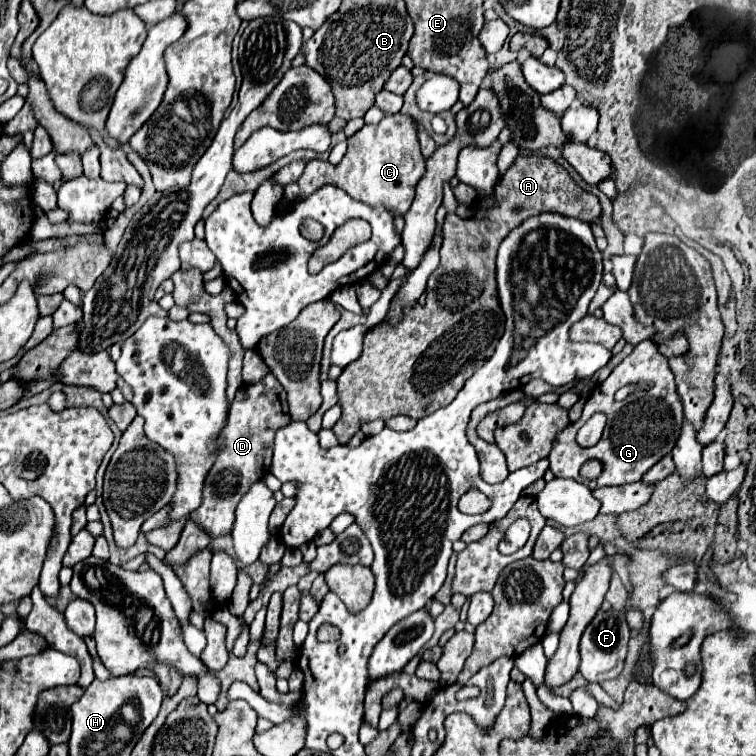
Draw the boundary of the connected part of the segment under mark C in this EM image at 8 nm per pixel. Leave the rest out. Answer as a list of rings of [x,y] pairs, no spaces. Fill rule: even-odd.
[[[386,114],[379,124],[365,124],[354,136],[348,138],[348,152],[340,164],[310,160],[302,178],[286,186],[284,196],[288,200],[302,200],[314,194],[324,184],[336,184],[352,198],[366,202],[368,206],[384,206],[394,216],[404,216],[414,200],[414,188],[426,172],[424,156],[418,142],[416,120],[404,114]]]

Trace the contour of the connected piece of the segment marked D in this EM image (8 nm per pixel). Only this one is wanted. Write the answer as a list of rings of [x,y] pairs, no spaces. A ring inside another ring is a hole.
[[[272,374],[256,384],[246,384],[238,388],[236,400],[230,406],[228,422],[218,440],[220,450],[216,454],[214,466],[210,468],[210,474],[206,476],[202,506],[198,506],[194,514],[190,514],[190,520],[198,522],[198,526],[202,526],[202,530],[210,534],[210,538],[230,534],[234,524],[234,512],[238,502],[242,500],[242,494],[246,494],[246,490],[250,490],[250,486],[262,480],[262,476],[266,476],[266,472],[270,470],[274,432],[288,422],[290,414],[286,392]]]

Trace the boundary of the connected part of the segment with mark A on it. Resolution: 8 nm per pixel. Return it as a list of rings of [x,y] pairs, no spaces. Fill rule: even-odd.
[[[518,156],[516,162],[512,164],[512,168],[498,180],[498,184],[496,184],[494,188],[496,199],[494,212],[490,210],[484,218],[482,218],[482,216],[474,216],[472,220],[460,220],[458,214],[448,214],[448,216],[446,216],[444,230],[442,230],[442,232],[444,232],[444,240],[442,240],[442,246],[440,246],[440,266],[438,270],[450,271],[452,274],[442,274],[442,272],[438,274],[438,272],[434,272],[434,288],[428,288],[428,302],[426,302],[424,306],[420,306],[418,302],[416,302],[414,306],[410,306],[410,310],[406,310],[406,314],[402,314],[402,322],[398,322],[398,326],[386,326],[386,322],[382,322],[382,324],[370,328],[370,330],[366,332],[366,338],[364,338],[362,356],[360,356],[356,362],[348,364],[348,366],[342,370],[342,374],[338,376],[338,380],[336,380],[336,384],[338,384],[338,396],[340,396],[338,404],[342,406],[342,418],[334,424],[332,430],[334,430],[336,438],[340,440],[340,444],[346,444],[346,442],[354,436],[354,432],[360,430],[360,424],[362,424],[364,420],[376,420],[376,418],[388,420],[388,418],[392,418],[392,416],[396,416],[396,414],[404,414],[404,416],[410,416],[410,418],[414,418],[414,420],[420,420],[420,418],[428,416],[430,412],[436,412],[438,408],[448,406],[448,404],[456,398],[456,394],[462,390],[464,382],[490,358],[490,354],[494,352],[494,348],[496,348],[496,344],[498,344],[498,338],[502,338],[502,330],[504,330],[504,314],[502,314],[502,308],[500,308],[500,302],[498,302],[496,278],[494,278],[494,276],[496,276],[496,274],[494,274],[494,268],[496,268],[496,264],[494,264],[494,262],[496,262],[496,250],[498,250],[502,238],[504,238],[514,226],[518,226],[524,218],[532,216],[532,214],[540,214],[540,212],[544,212],[544,210],[558,212],[558,214],[564,214],[564,216],[574,216],[574,218],[580,218],[580,220],[584,220],[584,222],[596,222],[596,218],[600,216],[598,198],[596,198],[594,194],[582,190],[582,188],[570,178],[570,174],[568,174],[568,186],[566,186],[566,174],[568,174],[568,172],[566,172],[560,164],[556,164],[552,158],[544,158],[544,156]],[[456,273],[458,273],[458,300],[456,300],[456,294],[454,294],[454,292],[456,292]],[[450,276],[452,276],[452,282],[454,282],[454,288],[452,288],[452,290],[450,290]]]

